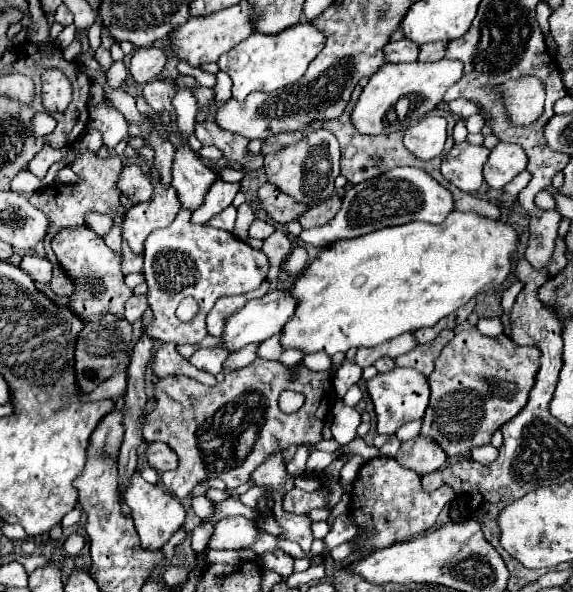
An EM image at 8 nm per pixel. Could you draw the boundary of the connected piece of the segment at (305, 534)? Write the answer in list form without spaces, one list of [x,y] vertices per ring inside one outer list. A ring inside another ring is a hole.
[[[273,491],[273,517],[281,527],[279,539],[297,541],[303,551],[311,551],[311,541],[313,541],[311,519],[309,515],[293,515],[283,511],[283,495],[285,493],[281,491]]]

